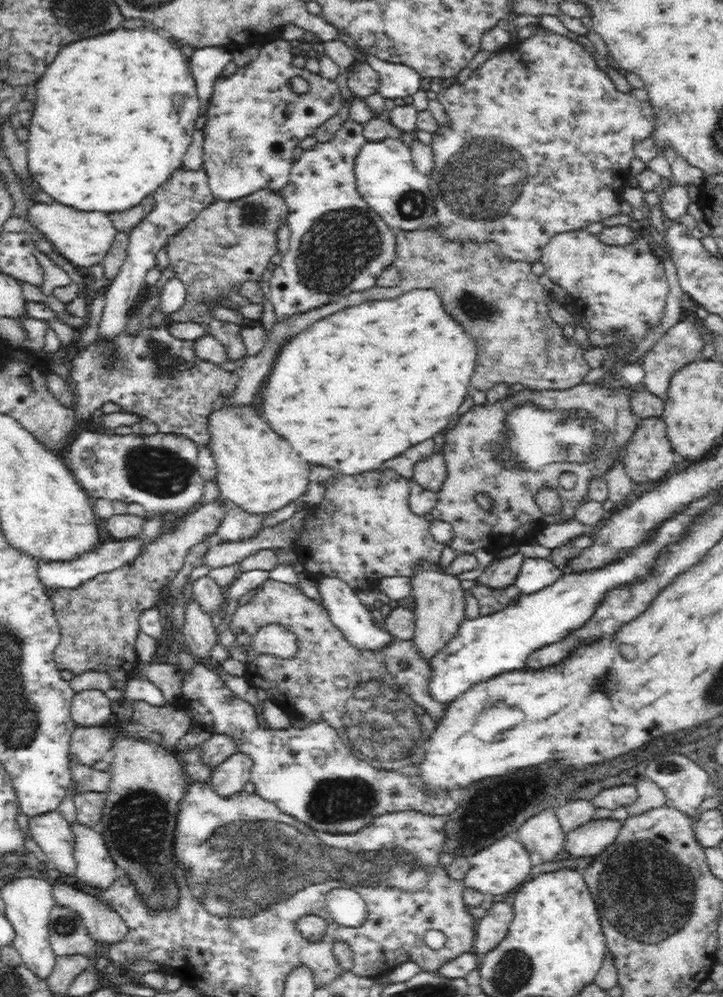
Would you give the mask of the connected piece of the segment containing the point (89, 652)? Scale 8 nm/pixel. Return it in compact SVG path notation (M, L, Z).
M218 497L207 503L199 504L190 513L181 518L169 532L162 534L156 542L148 544L142 554L134 559L134 562L125 564L117 569L104 571L95 574L94 578L80 584L78 588L58 588L50 591L50 599L54 603L56 618L60 623L62 638L58 646L54 649L53 657L60 670L69 670L74 675L86 672L88 670L98 670L98 672L110 672L114 676L114 688L120 690L122 696L112 701L112 713L118 714L120 708L124 705L134 705L135 700L125 699L125 689L127 682L134 671L137 660L135 653L135 640L140 634L138 626L138 617L142 611L152 609L156 601L162 602L165 594L176 577L176 574L182 570L184 560L188 552L202 544L208 536L218 535L218 528L226 516L226 512L231 508L231 502Z

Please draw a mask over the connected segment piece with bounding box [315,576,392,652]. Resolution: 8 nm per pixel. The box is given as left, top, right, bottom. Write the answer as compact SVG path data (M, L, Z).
M326 576L326 578L315 579L315 581L318 585L323 608L326 609L334 626L343 632L346 640L360 649L372 649L377 652L392 638L390 634L376 625L377 621L371 617L371 609L361 602L357 591L352 589L344 580L336 576Z

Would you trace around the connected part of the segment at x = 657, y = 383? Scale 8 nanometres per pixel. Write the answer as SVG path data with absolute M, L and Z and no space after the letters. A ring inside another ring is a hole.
M681 319L672 326L654 347L640 358L640 366L644 369L642 383L646 390L663 397L670 385L672 376L683 366L690 362L698 362L702 358L702 350L707 338L703 331L689 319Z

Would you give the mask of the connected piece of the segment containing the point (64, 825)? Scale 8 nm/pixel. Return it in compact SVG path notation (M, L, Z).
M58 810L43 812L29 817L28 830L31 832L33 840L36 841L42 852L44 852L53 868L56 868L56 870L66 876L75 874L76 861L74 861L74 857L72 857L75 844L74 835L72 834L68 820L64 819Z

